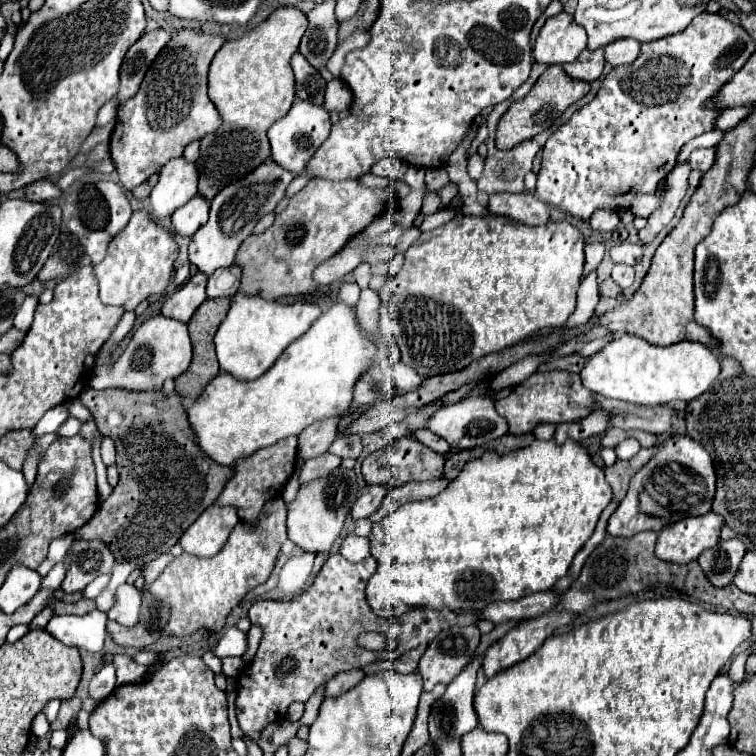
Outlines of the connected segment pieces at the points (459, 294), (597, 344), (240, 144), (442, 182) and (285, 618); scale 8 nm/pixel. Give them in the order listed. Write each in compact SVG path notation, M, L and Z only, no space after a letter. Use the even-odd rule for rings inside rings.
M459 214L451 222L439 226L435 230L423 232L419 236L419 240L409 246L409 250L405 252L403 268L399 270L399 274L389 276L387 284L379 292L379 296L381 296L379 326L381 326L383 332L393 332L395 340L397 340L397 344L401 348L401 358L405 360L405 364L415 368L425 378L463 370L471 360L477 360L477 358L483 358L487 354L501 352L505 348L509 348L509 346L515 346L515 344L523 342L525 338L529 338L533 332L537 332L541 328L565 326L567 318L575 310L577 290L579 290L579 284L581 284L581 278L583 278L583 264L585 264L583 246L585 246L583 244L583 234L571 222L549 222L545 226L527 226L527 224L521 224L517 220L511 220L511 218L505 218L505 216L495 216L495 214L489 214L489 216L483 216L483 218Z
M609 332L607 336L603 336L603 338L597 338L597 340L591 340L591 342L587 342L579 352L585 356L585 358L589 358L591 354L595 354L595 352L599 352L603 346L607 346L607 342L611 342L611 340L615 340L615 332Z
M277 8L265 22L261 22L251 34L241 36L239 40L229 40L221 46L221 50L215 54L211 66L209 66L209 98L213 100L215 108L221 114L223 124L217 132L207 134L201 140L201 156L197 158L195 166L199 172L199 194L211 202L219 190L223 190L227 184L237 182L239 178L245 178L255 166L261 166L271 158L269 154L269 140L267 130L271 124L275 124L279 118L283 118L293 100L295 100L295 80L291 70L291 56L299 48L301 36L307 30L307 16L299 8Z
M429 168L425 174L425 190L427 192L439 192L449 184L449 176L445 168Z
M331 554L313 586L299 598L291 602L261 600L251 606L249 620L251 624L263 628L263 638L253 664L249 664L245 674L239 676L235 706L239 726L245 734L257 738L269 722L277 722L287 714L291 702L305 704L319 686L327 684L339 672L363 670L371 662L399 658L401 652L427 646L447 626L449 618L467 618L467 614L453 610L429 608L415 608L393 620L375 616L365 600L365 586L375 570L377 562L373 556L353 564L341 554ZM361 632L387 634L395 648L381 654L369 654L369 650L359 648L355 642Z

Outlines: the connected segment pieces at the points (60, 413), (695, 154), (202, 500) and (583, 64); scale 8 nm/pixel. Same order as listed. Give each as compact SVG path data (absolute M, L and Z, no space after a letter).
M59 404L59 406L51 408L51 410L37 422L37 426L35 426L33 430L39 432L39 436L41 436L41 434L47 434L47 432L57 432L59 426L61 426L69 416L71 416L71 414L69 414L69 408L67 408L65 404Z
M705 148L705 150L693 150L689 156L689 166L691 170L699 170L699 172L707 172L713 162L715 162L715 148Z
M121 388L107 390L85 390L79 396L81 404L89 408L95 424L103 436L111 436L117 446L119 462L119 484L113 488L111 496L99 504L99 510L93 514L91 522L75 530L75 536L81 540L99 538L115 556L117 562L131 562L143 566L145 562L155 560L159 554L169 552L183 532L211 506L221 494L223 484L231 476L231 466L219 466L213 462L199 446L193 428L189 426L181 398L163 396L163 392L133 392Z
M603 48L595 50L595 52L589 52L589 50L583 50L583 54L563 66L563 70L575 78L575 80L583 80L583 82L595 82L601 74L603 74L603 68L605 68L605 58L603 58Z

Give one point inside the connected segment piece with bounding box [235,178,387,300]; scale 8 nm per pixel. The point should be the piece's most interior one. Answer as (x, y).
(319, 221)

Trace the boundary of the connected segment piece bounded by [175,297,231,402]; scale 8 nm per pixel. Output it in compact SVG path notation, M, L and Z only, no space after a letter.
M222 297L215 298L215 300L205 300L197 312L193 314L193 318L189 320L189 336L191 336L191 344L193 344L193 362L189 366L189 370L185 374L181 374L179 378L175 378L175 388L177 388L177 394L183 398L183 400L197 400L207 384L219 374L219 362L215 358L215 346L213 346L213 336L219 328L219 324L223 322L223 318L227 316L227 310L231 306L231 298Z

